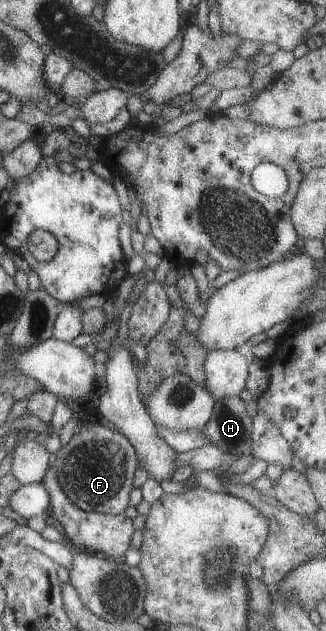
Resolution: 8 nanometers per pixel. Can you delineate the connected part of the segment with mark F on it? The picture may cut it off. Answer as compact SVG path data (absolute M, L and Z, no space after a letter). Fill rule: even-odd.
M86 422L55 455L53 470L58 486L76 507L97 514L123 513L138 465L135 449L121 433L96 422Z

